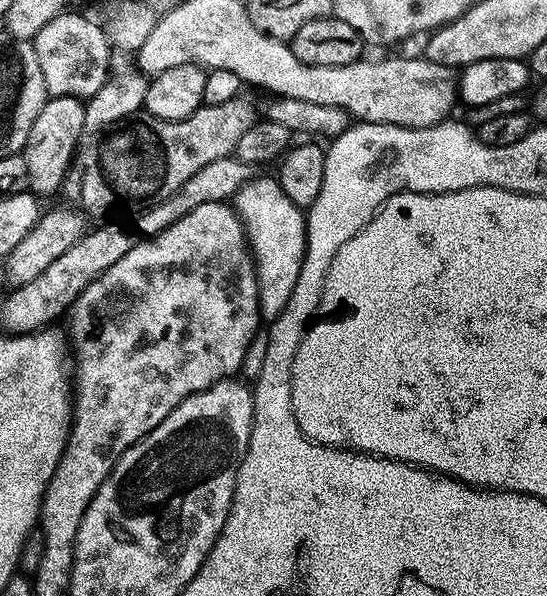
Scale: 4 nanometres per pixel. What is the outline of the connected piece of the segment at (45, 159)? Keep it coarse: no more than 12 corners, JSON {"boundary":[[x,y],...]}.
{"boundary":[[48,97],[21,151],[27,190],[60,189],[85,134],[82,98]]}

